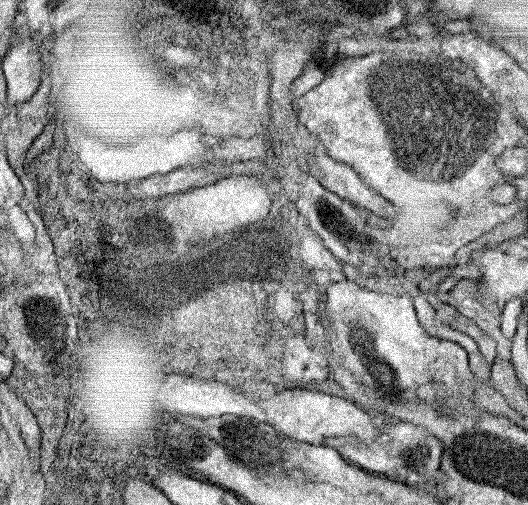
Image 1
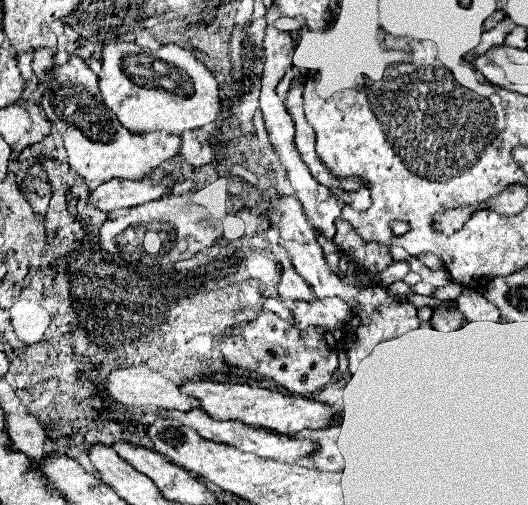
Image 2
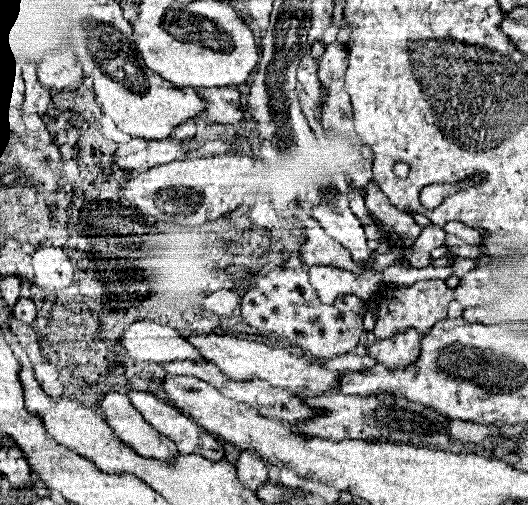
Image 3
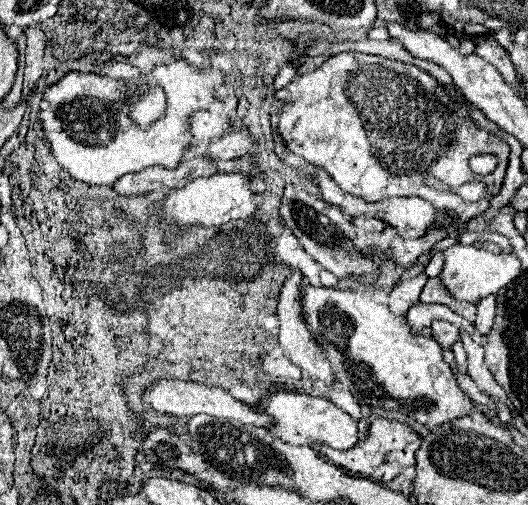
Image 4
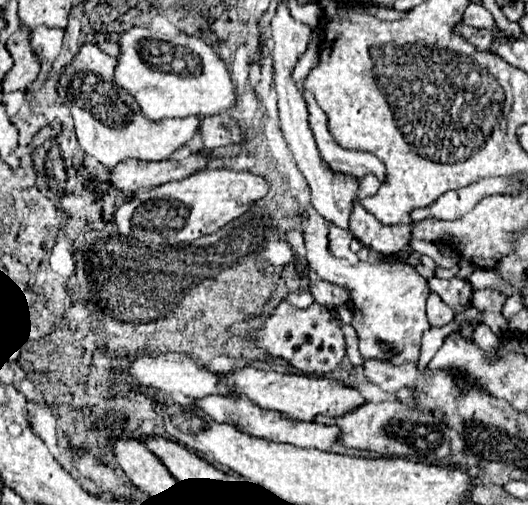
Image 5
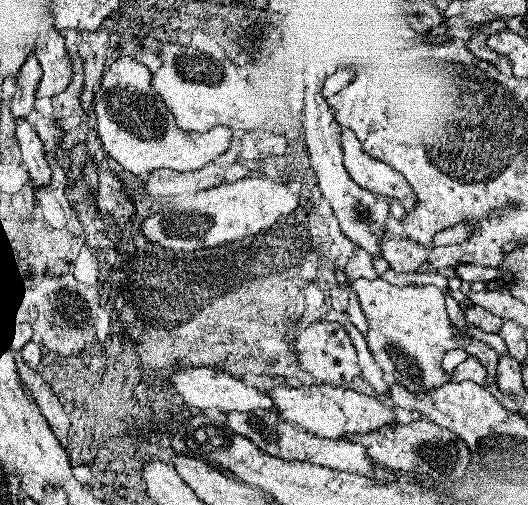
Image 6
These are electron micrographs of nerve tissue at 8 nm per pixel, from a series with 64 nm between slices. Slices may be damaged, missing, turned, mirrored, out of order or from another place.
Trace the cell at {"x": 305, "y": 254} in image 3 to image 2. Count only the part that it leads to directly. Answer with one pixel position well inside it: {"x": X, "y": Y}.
{"x": 292, "y": 287}

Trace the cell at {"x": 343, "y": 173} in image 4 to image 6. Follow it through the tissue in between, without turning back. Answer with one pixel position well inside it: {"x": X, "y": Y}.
{"x": 466, "y": 138}

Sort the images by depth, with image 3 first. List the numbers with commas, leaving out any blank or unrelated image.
3, 2, 5, 6, 1, 4

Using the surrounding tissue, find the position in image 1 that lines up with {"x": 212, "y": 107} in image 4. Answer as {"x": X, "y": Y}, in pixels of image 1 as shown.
{"x": 241, "y": 108}

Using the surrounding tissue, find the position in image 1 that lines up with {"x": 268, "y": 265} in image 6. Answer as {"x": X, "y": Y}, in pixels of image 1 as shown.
{"x": 236, "y": 270}

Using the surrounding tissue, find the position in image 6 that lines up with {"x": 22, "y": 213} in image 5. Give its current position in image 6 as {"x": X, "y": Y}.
{"x": 45, "y": 219}

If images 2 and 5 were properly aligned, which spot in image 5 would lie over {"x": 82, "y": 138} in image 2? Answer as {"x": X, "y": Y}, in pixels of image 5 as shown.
{"x": 91, "y": 121}

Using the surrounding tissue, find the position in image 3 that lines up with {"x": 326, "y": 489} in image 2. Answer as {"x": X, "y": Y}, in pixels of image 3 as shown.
{"x": 345, "y": 456}

